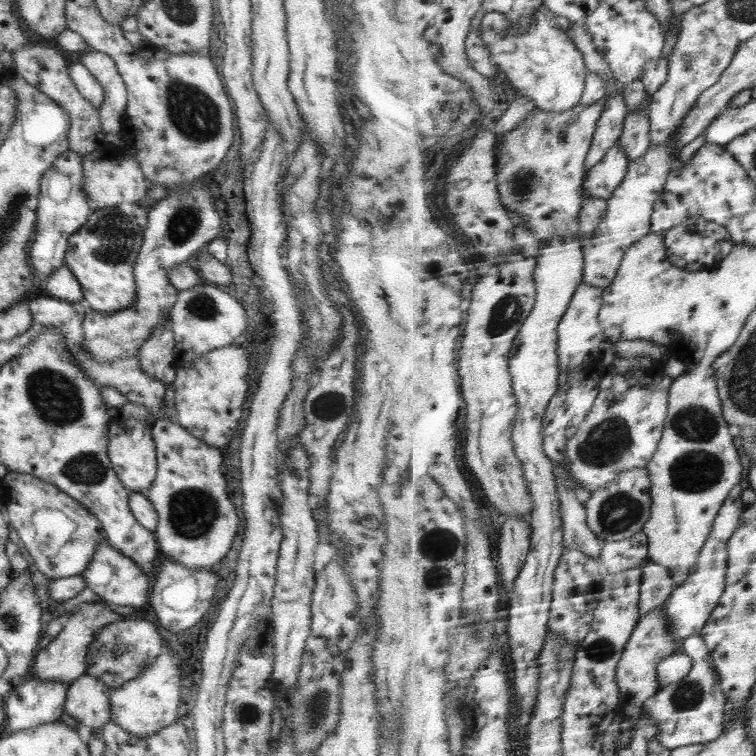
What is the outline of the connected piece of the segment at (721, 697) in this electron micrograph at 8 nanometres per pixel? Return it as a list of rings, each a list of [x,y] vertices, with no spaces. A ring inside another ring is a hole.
[[[701,634],[685,640],[685,651],[694,659],[692,672],[680,682],[667,686],[645,702],[648,713],[660,723],[662,746],[674,751],[691,745],[706,745],[718,741],[726,731],[729,718],[726,708],[729,698],[721,687],[721,674],[718,672],[714,654]]]

